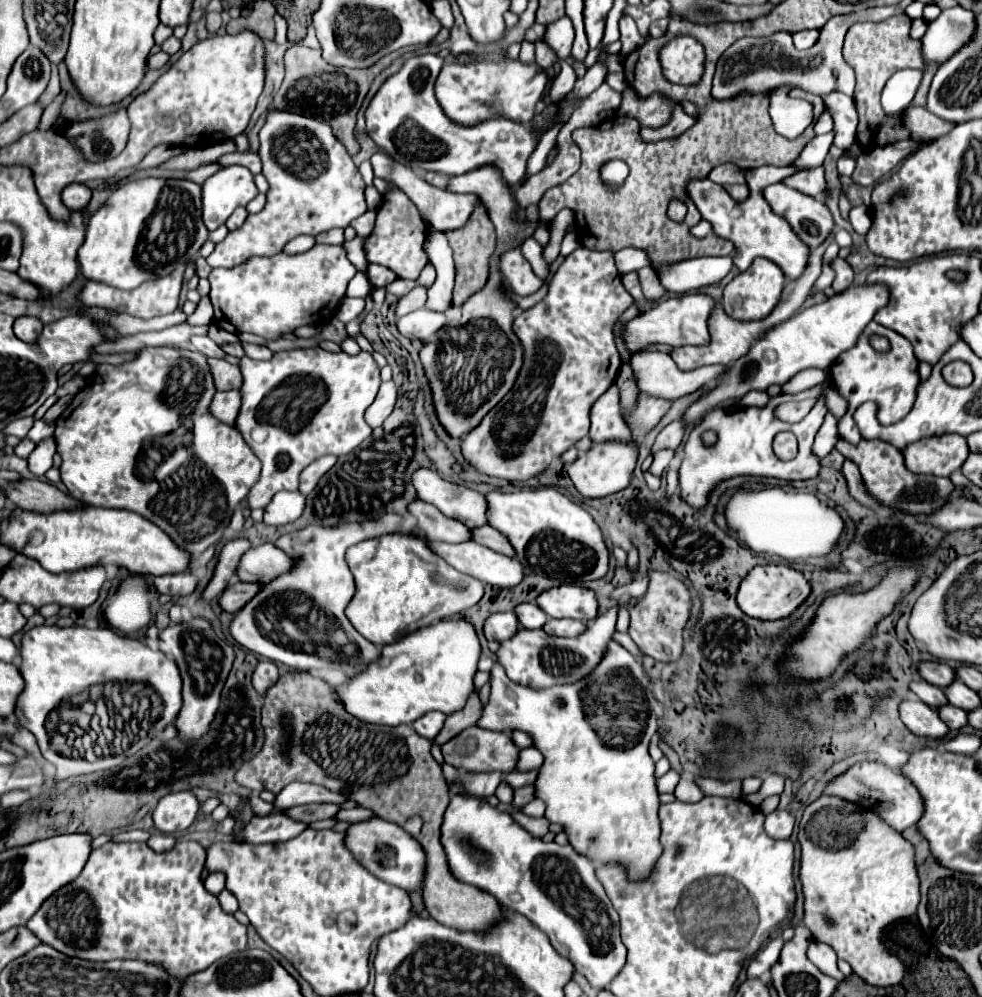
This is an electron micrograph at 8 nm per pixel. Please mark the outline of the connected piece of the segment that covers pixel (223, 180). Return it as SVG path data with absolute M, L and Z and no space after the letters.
M230 165L208 177L202 185L202 221L208 231L218 229L236 207L248 205L258 195L248 167Z

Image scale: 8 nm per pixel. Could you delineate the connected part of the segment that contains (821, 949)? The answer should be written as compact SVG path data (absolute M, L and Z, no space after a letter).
M810 941L810 947L808 947L808 959L824 973L824 975L830 975L834 977L836 981L844 981L844 975L840 973L836 961L836 953L834 949L830 949L830 945L826 943L818 943L818 941Z

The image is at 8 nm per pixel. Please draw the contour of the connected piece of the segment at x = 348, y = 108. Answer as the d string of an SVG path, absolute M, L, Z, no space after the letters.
M292 45L284 55L286 77L284 77L284 83L282 83L280 91L274 97L274 109L302 113L302 115L306 115L306 111L308 111L310 117L318 117L318 119L326 121L332 127L338 141L342 141L342 145L348 149L348 153L356 155L360 151L360 143L354 137L354 127L356 127L356 115L360 111L360 105L362 105L374 77L384 67L388 67L396 57L400 57L402 53L406 53L406 49L396 51L390 57L384 57L382 61L372 65L370 69L356 71L356 69L328 65L322 59L320 49L310 49L310 47L304 47L304 45Z

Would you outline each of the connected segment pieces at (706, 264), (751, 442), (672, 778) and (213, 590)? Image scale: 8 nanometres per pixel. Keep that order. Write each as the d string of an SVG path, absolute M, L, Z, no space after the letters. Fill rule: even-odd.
M700 257L692 261L680 261L678 265L660 269L660 281L666 291L694 293L702 287L722 281L732 269L732 257Z
M820 387L806 389L796 395L784 395L780 393L778 397L772 397L772 401L764 407L744 407L734 413L726 413L724 409L714 409L698 429L692 429L686 443L684 443L684 459L680 465L680 497L694 509L702 509L708 505L710 493L716 489L720 481L732 479L736 475L756 475L756 477L776 477L784 481L802 481L802 479L812 479L818 475L820 461L812 455L812 443L818 433L818 429L824 423L824 417L828 413L828 407L820 399ZM808 397L818 397L816 405L796 425L780 421L774 411L780 403L786 401L796 401L796 399L808 399ZM704 431L714 431L718 435L718 441L714 445L704 445L702 433ZM780 431L792 431L798 437L798 455L792 461L780 461L774 451L772 451L772 439Z
M670 769L664 777L660 777L660 779L658 779L658 791L660 791L660 793L674 793L676 783L678 783L676 771L672 771L672 769Z
M234 539L234 541L228 541L222 547L222 553L220 553L220 559L218 559L218 565L216 565L216 571L214 571L214 577L212 577L212 581L208 583L208 587L204 591L204 599L212 599L212 597L220 595L228 587L228 583L236 575L236 567L238 567L240 557L248 549L250 549L250 543L246 539Z

